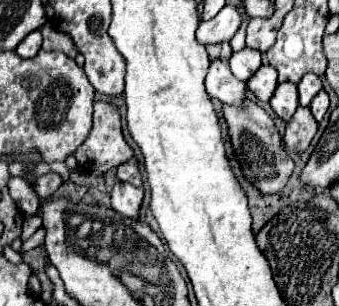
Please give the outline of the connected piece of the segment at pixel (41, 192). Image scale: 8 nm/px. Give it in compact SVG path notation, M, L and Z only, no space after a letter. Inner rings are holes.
M46 173L34 179L34 191L38 193L40 199L50 199L60 185L62 185L62 179L58 173Z

